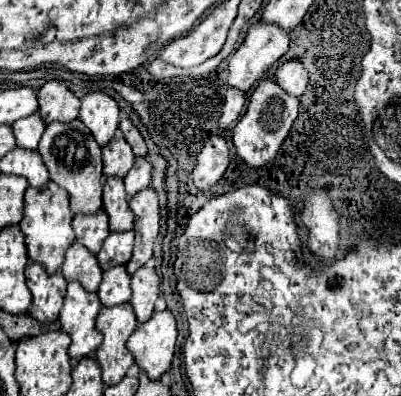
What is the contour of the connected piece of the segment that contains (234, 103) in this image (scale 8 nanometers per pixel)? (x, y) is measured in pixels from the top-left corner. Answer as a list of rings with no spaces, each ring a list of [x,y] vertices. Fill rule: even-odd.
[[[228,87],[226,97],[224,97],[226,103],[224,103],[224,109],[222,109],[222,117],[218,121],[220,129],[230,127],[240,117],[240,111],[244,107],[244,97],[246,97],[246,93],[242,93],[238,87]]]

